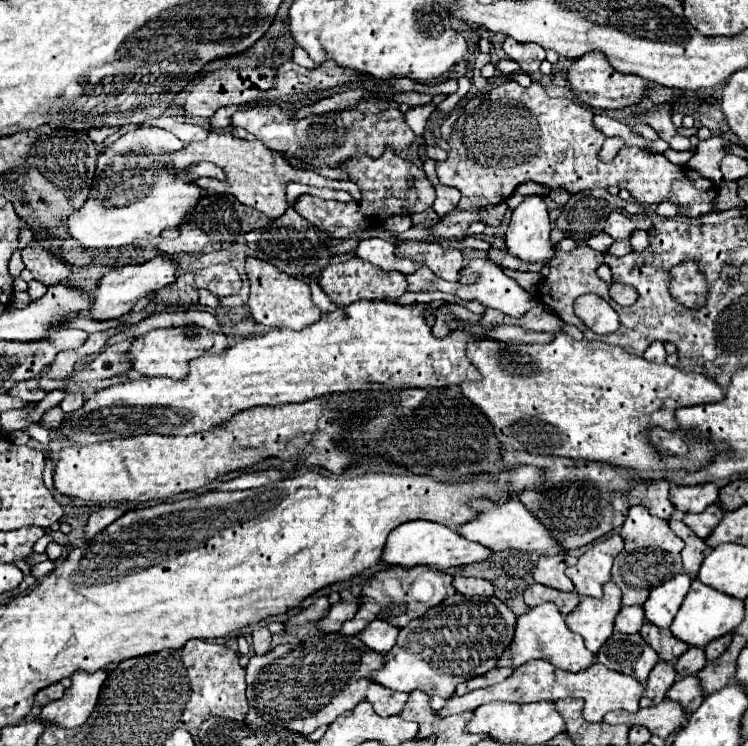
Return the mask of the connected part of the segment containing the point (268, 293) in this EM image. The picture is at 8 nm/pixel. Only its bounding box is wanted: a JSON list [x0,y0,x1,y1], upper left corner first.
[247,257,319,329]

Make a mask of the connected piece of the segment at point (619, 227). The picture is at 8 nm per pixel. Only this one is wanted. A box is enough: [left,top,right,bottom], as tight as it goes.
[603,211,637,239]

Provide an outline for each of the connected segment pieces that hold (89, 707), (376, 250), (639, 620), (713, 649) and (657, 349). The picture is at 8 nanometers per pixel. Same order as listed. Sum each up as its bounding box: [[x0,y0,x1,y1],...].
[[39,669,107,729],[355,239,419,275],[615,605,645,633],[705,633,731,661],[643,343,667,363]]

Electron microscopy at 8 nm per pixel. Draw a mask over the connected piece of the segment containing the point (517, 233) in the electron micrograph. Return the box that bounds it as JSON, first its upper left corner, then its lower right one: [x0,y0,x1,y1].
[505,195,553,261]

